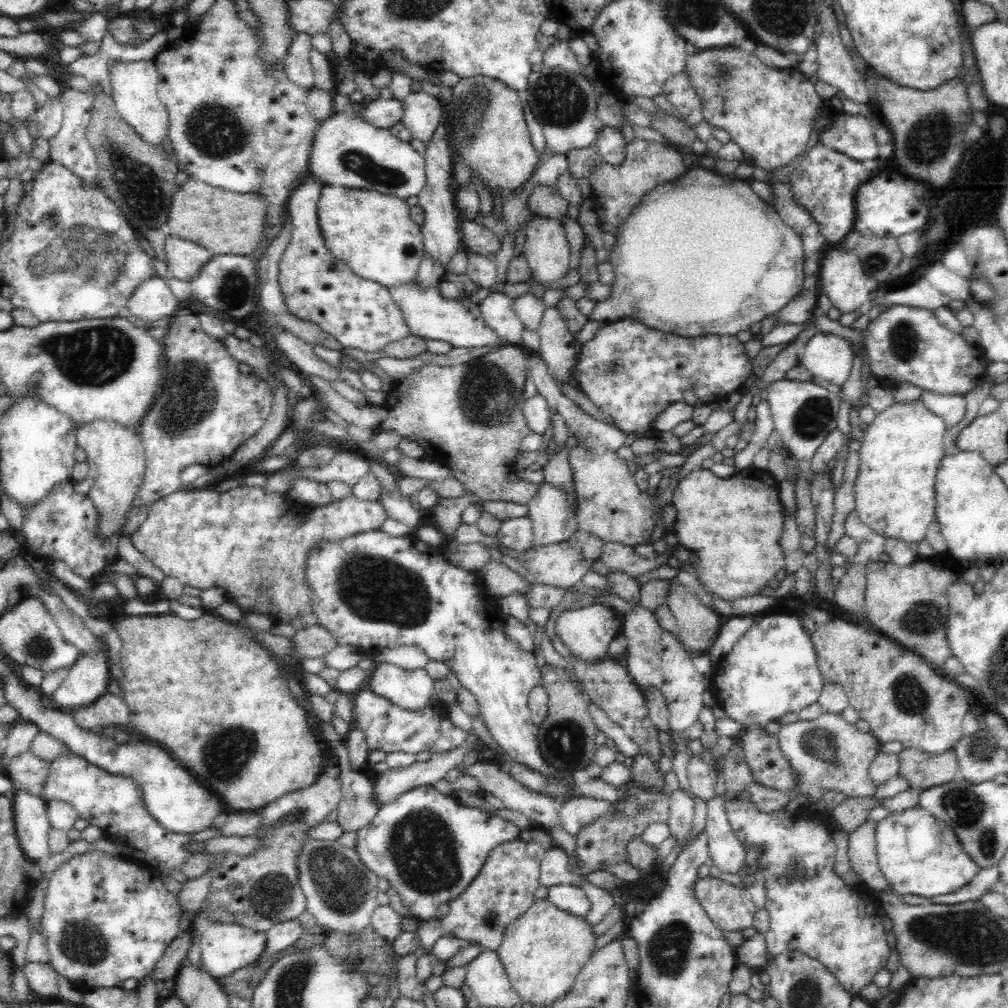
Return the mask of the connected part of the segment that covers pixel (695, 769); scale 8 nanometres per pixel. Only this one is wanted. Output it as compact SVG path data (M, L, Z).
M693 755L687 762L687 776L691 794L708 802L716 796L716 782L718 773L708 764L701 755Z

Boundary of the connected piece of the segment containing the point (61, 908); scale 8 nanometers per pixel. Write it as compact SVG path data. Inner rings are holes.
M85 852L70 857L51 874L43 901L41 927L47 938L51 966L81 993L95 988L122 986L129 978L144 979L156 966L170 943L180 934L182 910L177 894L166 889L152 868L125 862L114 854Z

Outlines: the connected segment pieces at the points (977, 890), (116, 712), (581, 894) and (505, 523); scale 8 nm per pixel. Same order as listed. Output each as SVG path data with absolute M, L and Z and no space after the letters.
M994 864L988 868L981 868L977 875L966 886L951 892L930 897L929 902L934 904L958 904L963 902L981 902L981 896L988 891L1001 889L999 880L999 866Z
M108 692L93 703L68 713L76 724L87 731L109 726L124 730L131 722L130 711L123 697L116 697Z
M562 883L549 886L547 899L560 910L585 917L591 907L587 894L579 886Z
M520 516L514 519L502 520L498 541L506 549L512 549L518 553L529 550L534 544L534 529L532 529L532 519Z

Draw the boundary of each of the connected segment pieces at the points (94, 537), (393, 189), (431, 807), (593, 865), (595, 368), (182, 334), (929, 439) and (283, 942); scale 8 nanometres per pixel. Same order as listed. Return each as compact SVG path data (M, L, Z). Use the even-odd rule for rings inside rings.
M69 481L54 486L38 504L22 514L22 534L26 539L26 547L30 547L41 561L46 562L48 558L60 560L69 571L75 573L82 584L91 583L107 565L118 558L119 538L112 538L108 542L99 538L98 511L92 499L87 494L74 491Z
M335 112L315 132L309 172L325 185L376 190L398 198L418 197L426 188L425 159L392 131L370 125L362 117Z
M433 785L413 788L412 791L400 794L400 796L397 796L393 801L394 802L390 802L390 804L386 804L386 806L382 806L366 826L362 826L362 828L356 830L358 836L356 836L356 846L354 846L354 851L358 853L358 857L360 857L362 863L364 863L370 871L376 874L377 878L382 878L389 883L389 888L398 893L398 897L400 897L404 906L409 908L411 914L419 922L436 917L438 907L441 904L451 901L468 888L470 882L472 882L472 880L476 878L476 874L480 872L480 868L482 868L482 865L486 862L486 858L488 858L492 848L503 842L519 838L520 829L518 829L516 825L510 823L510 821L492 815L492 811L482 811L480 808L475 808L474 806L463 806L462 804L459 804L454 797L444 794L439 788Z
M630 780L630 782L626 782L623 786L616 787L616 789L620 789L622 798L611 804L613 806L613 814L598 816L594 822L586 824L584 828L580 828L576 832L577 849L575 857L569 857L570 870L573 870L580 876L582 872L607 871L616 863L629 863L629 854L627 851L629 842L635 838L641 838L649 824L667 824L669 821L671 792L665 790L664 787L665 782L662 788L648 788L647 786L642 786L639 782L635 782L635 780Z
M630 317L604 323L592 340L580 345L577 364L573 368L573 380L577 389L581 389L596 406L612 416L615 426L622 432L629 436L632 432L645 436L653 433L652 422L658 418L658 414L670 404L682 401L682 394L688 388L694 388L698 399L712 395L720 401L732 393L740 392L747 378L754 374L752 359L745 353L745 343L736 336L676 336L650 328L637 318Z
M178 310L162 343L164 384L159 397L138 424L146 464L142 484L133 502L134 507L151 505L163 496L185 488L181 474L187 466L199 464L216 467L229 460L238 446L262 428L273 405L266 380L240 372L239 361L228 352L223 341L204 332L196 314L190 314L188 310Z
M921 399L894 402L877 413L861 440L860 470L854 487L855 511L863 524L883 538L898 538L908 544L925 539L928 526L935 521L935 480L940 461L947 455L943 444L945 432L944 419L928 410Z
M298 919L274 924L265 932L266 948L262 950L262 954L258 956L258 960L254 960L252 965L257 965L268 959L274 960L274 956L278 956L280 951L284 952L301 937L302 931L303 928L298 923Z

